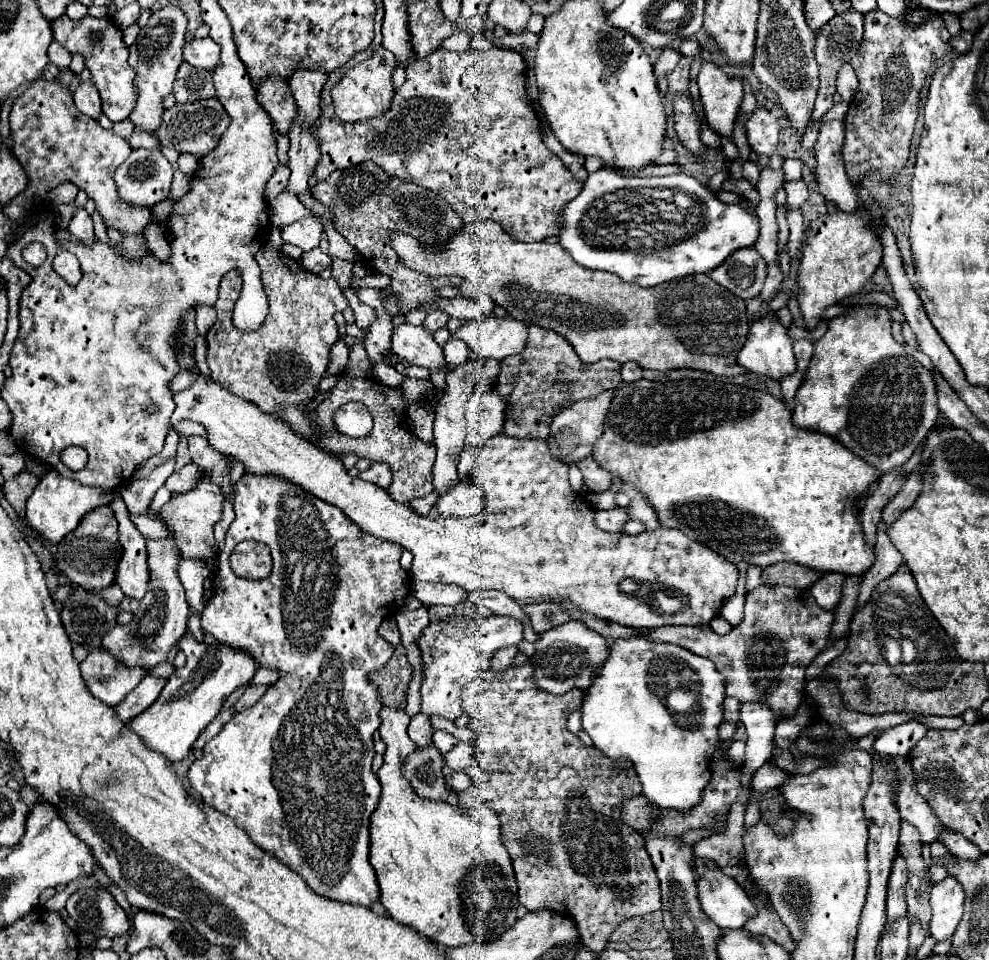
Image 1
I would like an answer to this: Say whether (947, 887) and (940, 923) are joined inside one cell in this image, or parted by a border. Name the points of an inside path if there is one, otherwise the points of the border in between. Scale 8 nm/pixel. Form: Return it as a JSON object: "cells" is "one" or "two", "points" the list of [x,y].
{"cells":"one","points":[[939,920]]}

